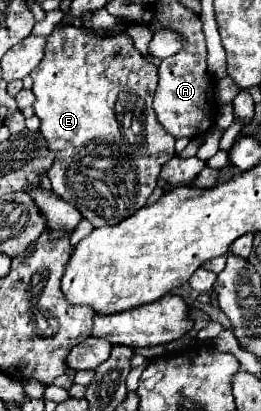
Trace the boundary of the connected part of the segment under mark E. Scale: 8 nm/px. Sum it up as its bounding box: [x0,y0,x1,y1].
[30,25,176,227]

